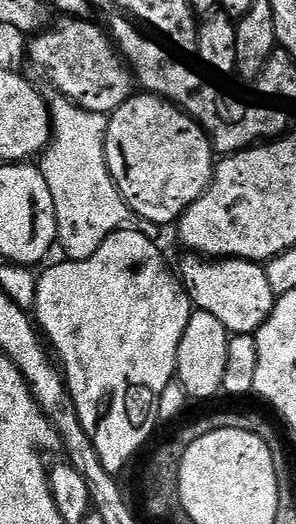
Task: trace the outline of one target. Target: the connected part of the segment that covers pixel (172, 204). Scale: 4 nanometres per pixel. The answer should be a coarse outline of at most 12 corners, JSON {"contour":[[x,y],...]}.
{"contour":[[174,104],[108,116],[106,162],[139,219],[175,225],[218,163]]}

